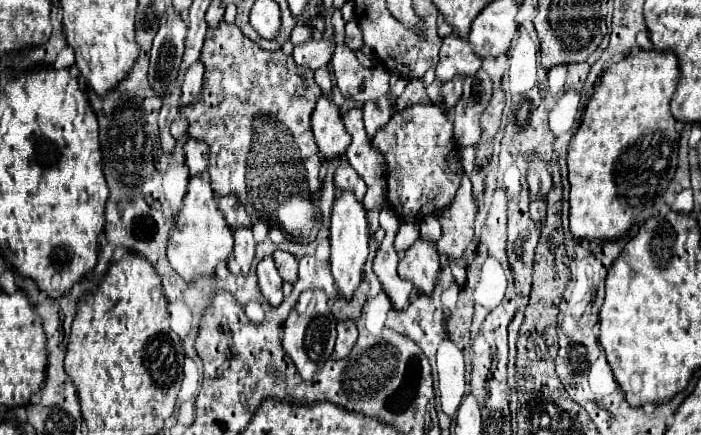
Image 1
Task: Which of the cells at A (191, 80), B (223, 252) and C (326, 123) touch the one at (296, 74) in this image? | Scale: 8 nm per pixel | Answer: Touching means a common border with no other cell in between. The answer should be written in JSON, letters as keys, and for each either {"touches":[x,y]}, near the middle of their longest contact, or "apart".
{"A":{"touches":[202,84]},"B":{"touches":[211,186]},"C":{"touches":[312,129]}}

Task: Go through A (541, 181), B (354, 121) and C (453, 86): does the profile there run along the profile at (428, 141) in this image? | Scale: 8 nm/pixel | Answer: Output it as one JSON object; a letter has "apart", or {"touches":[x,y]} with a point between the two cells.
{"A":"apart","B":{"touches":[384,169]},"C":{"touches":[444,107]}}

